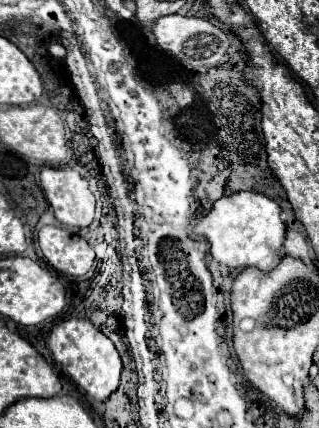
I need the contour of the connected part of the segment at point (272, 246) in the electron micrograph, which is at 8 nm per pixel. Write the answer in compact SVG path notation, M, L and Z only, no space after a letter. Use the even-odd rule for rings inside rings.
M235 191L213 203L209 213L195 225L195 233L203 235L211 243L211 255L235 269L259 267L263 271L273 269L283 257L285 223L281 221L281 207L267 195L257 191Z

